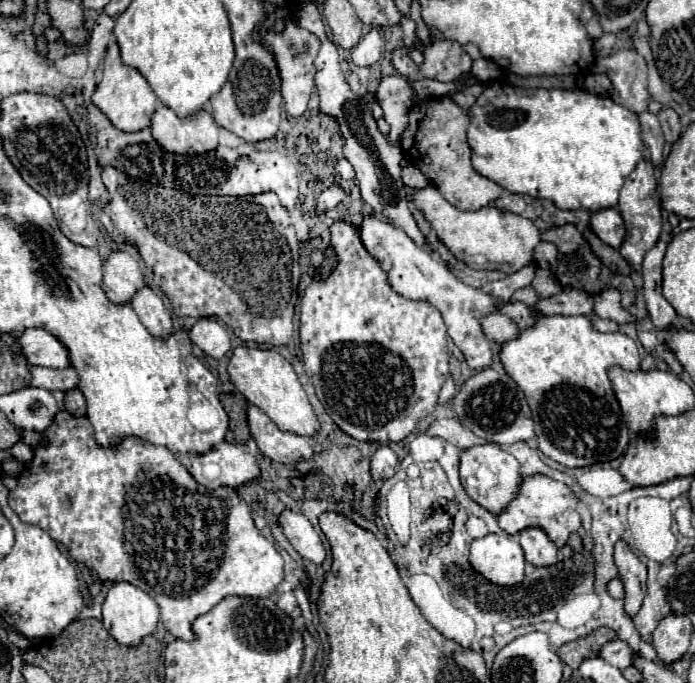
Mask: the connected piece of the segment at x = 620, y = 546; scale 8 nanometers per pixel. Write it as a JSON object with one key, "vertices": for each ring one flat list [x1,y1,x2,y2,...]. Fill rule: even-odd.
{"vertices":[[617,541,615,545,615,565,619,567,619,579,625,587,625,613,629,617,635,617,641,609,643,597,645,597,645,579,647,579,647,567,639,561,637,555,629,549,625,541]]}

